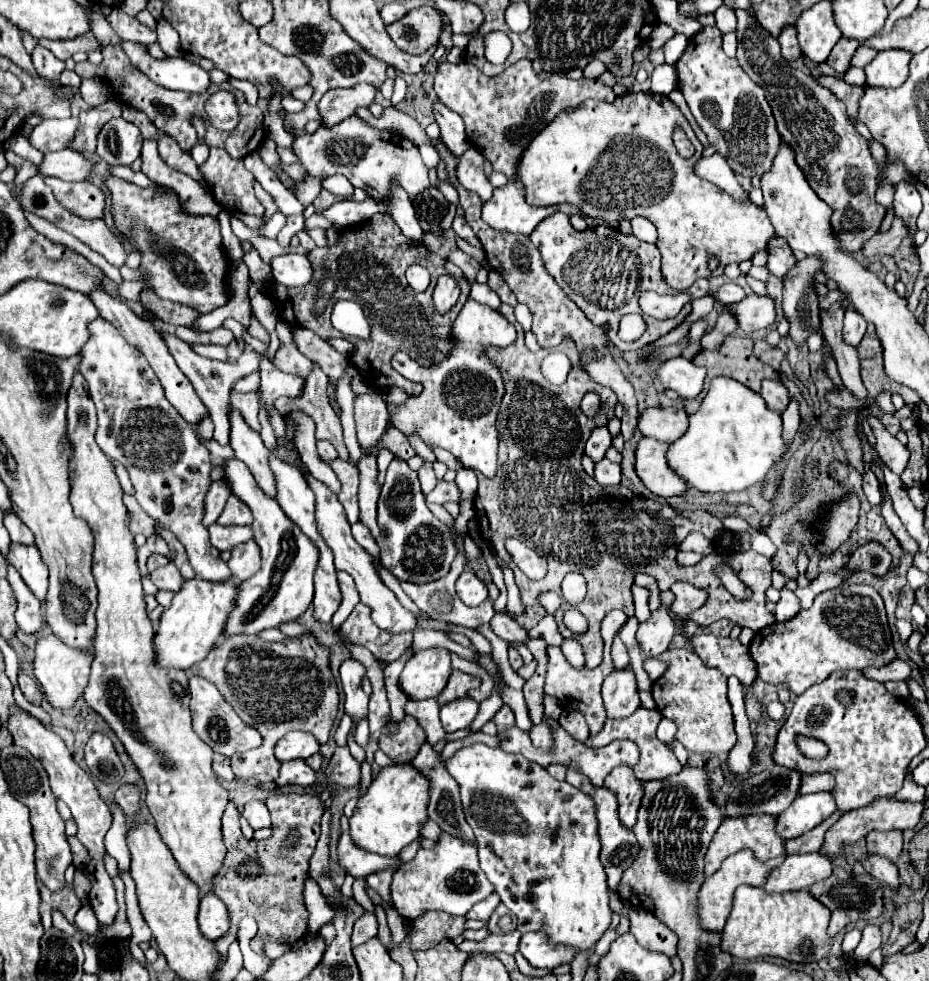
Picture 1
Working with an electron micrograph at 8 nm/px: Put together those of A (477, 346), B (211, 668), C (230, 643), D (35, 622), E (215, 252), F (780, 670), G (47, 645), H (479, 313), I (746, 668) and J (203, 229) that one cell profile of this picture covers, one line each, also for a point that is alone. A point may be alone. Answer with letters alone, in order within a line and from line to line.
A H
B C
D
E J
F
G
I

